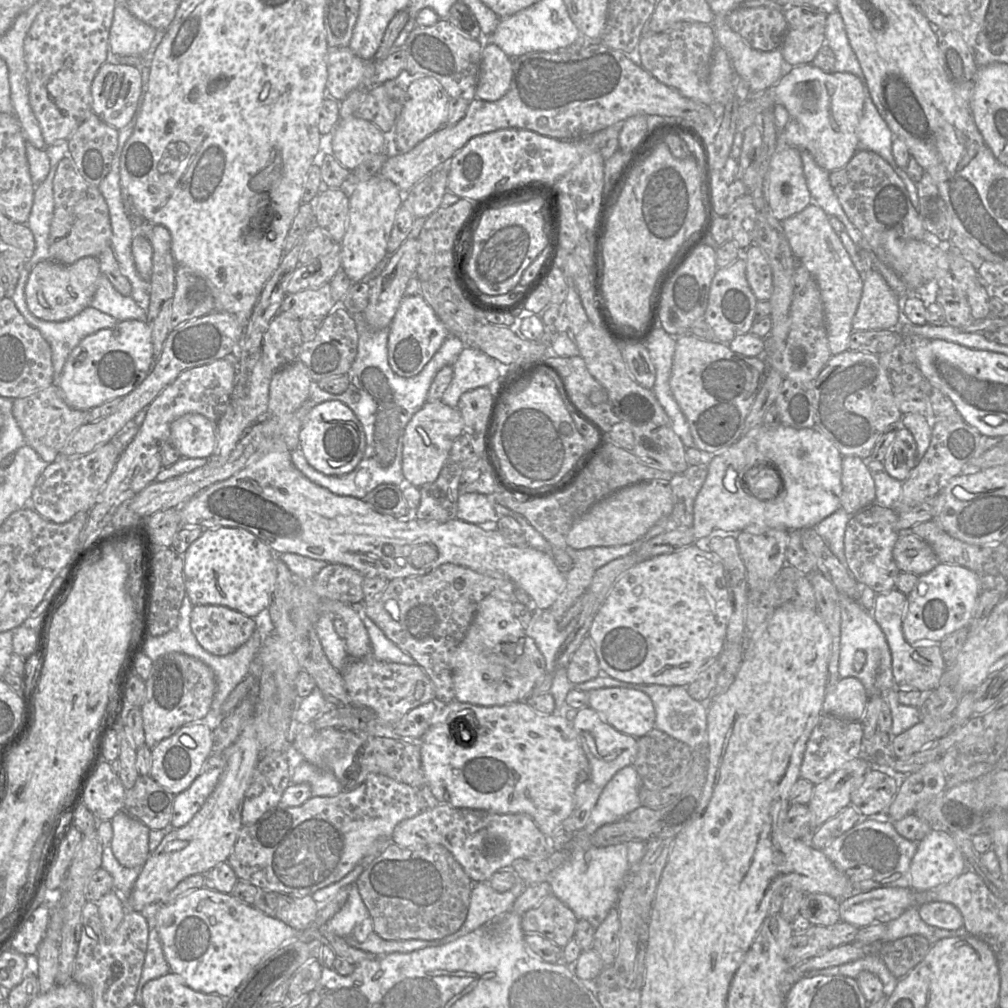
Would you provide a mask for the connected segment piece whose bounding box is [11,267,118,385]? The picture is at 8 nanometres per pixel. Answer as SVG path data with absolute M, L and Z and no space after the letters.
M31 267L30 270L25 270L23 274L20 274L17 286L15 291L11 297L18 311L22 314L22 316L26 319L26 321L32 327L38 329L44 339L50 344L52 351L52 365L53 365L53 384L58 385L59 378L61 376L63 366L70 354L70 352L79 344L79 342L86 336L93 334L101 329L105 328L113 328L118 320L114 317L101 312L100 310L93 308L91 306L86 307L77 315L63 320L63 321L45 321L40 318L34 316L27 307L26 299L25 299L25 285L28 279L30 272L34 267Z

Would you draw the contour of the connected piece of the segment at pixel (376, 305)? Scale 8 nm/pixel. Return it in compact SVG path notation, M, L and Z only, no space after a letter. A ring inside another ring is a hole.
M408 237L400 247L389 254L389 260L385 268L378 276L370 280L369 299L363 311L363 318L372 329L388 328L403 297L407 284L412 276L416 276L416 268L419 258L419 240L417 237Z

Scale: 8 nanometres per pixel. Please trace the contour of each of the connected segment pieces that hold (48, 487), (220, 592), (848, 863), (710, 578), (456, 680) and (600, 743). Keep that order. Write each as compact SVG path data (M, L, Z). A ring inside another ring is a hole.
M108 441L77 456L59 456L47 463L34 486L29 506L45 519L65 523L80 511L89 512L109 479L121 452Z
M242 528L205 529L183 554L186 595L195 605L225 606L255 618L271 602L275 554L261 539Z
M862 819L854 827L836 837L822 852L851 881L856 893L876 888L911 887L911 861L918 842L899 835L893 822Z
M690 545L637 563L612 585L590 627L589 637L602 674L631 684L684 686L693 682L707 662L717 660L733 613L732 593L720 558Z
M493 592L480 602L463 640L450 655L455 701L479 706L525 701L536 682L547 673L544 656L513 614L513 602L513 597L501 592Z
M586 707L579 709L572 722L577 731L591 768L591 778L583 783L577 791L577 808L563 823L564 831L576 833L584 830L591 813L607 783L622 768L632 765L637 754L637 739L631 735L619 732L594 709Z

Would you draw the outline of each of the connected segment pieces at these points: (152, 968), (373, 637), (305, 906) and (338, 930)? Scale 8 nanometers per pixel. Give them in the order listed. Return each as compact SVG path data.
M150 929L147 951L134 1003L140 1006L142 1005L142 989L147 982L167 975L168 973L171 973L171 971L165 960L158 933L155 929Z
M363 612L361 619L371 642L371 655L379 661L415 665L415 660L389 640L383 631Z
M279 894L274 917L303 934L313 926L319 906L311 896Z
M350 885L345 905L325 923L325 930L340 937L352 936L354 927L370 918L360 893L355 885Z

